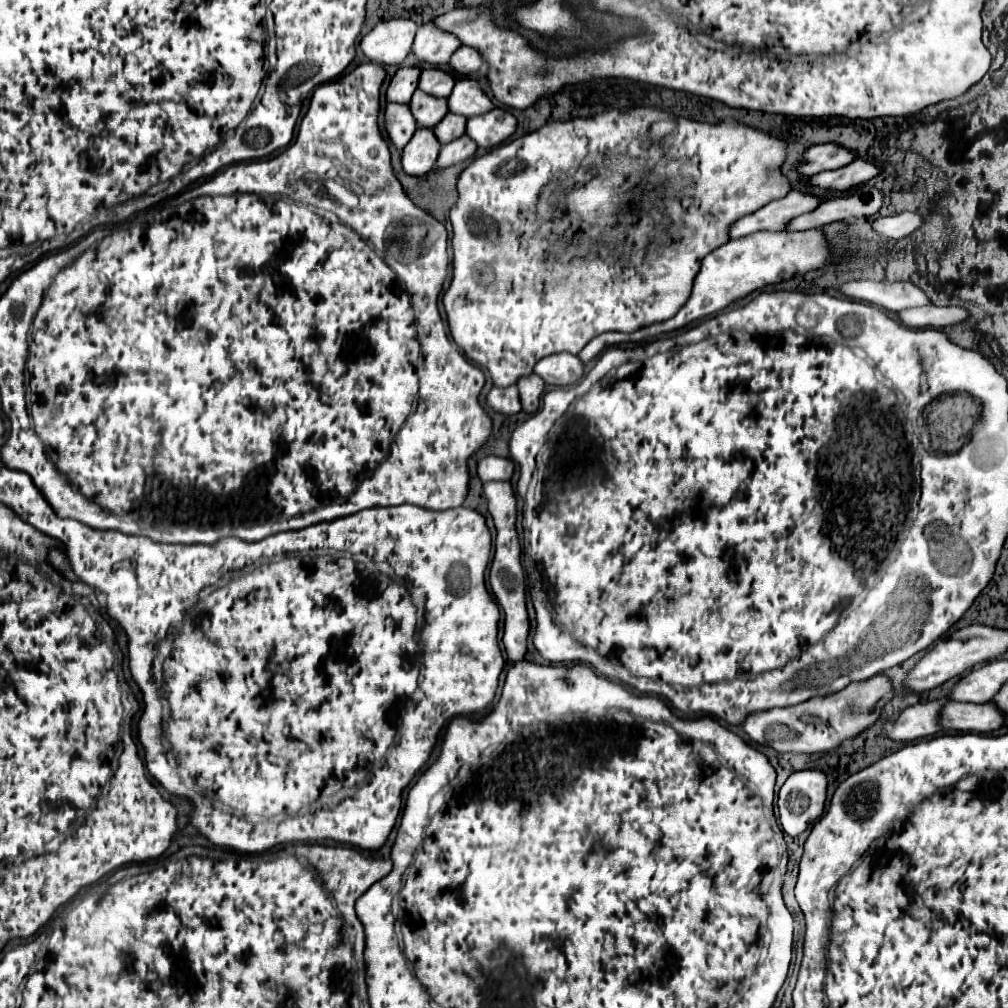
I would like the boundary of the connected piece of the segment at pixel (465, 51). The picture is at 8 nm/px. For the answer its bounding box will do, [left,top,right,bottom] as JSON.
[450,45,484,75]

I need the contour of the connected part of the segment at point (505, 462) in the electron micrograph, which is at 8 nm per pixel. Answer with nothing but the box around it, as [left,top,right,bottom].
[478,455,514,483]

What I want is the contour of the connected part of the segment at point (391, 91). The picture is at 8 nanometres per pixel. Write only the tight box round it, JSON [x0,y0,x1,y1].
[386,67,422,103]

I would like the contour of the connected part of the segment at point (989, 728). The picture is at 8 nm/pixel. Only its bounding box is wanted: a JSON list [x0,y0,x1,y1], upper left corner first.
[942,703,1006,733]

